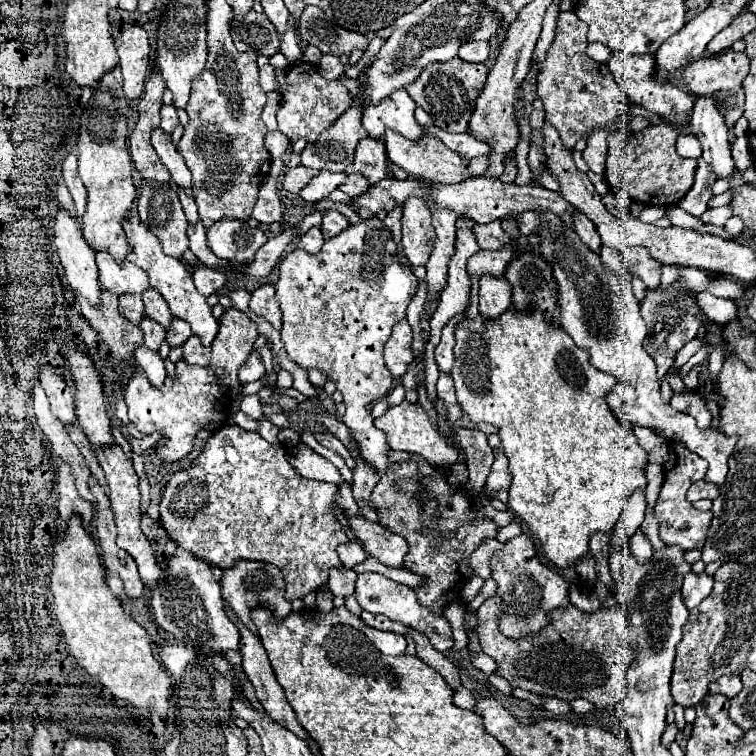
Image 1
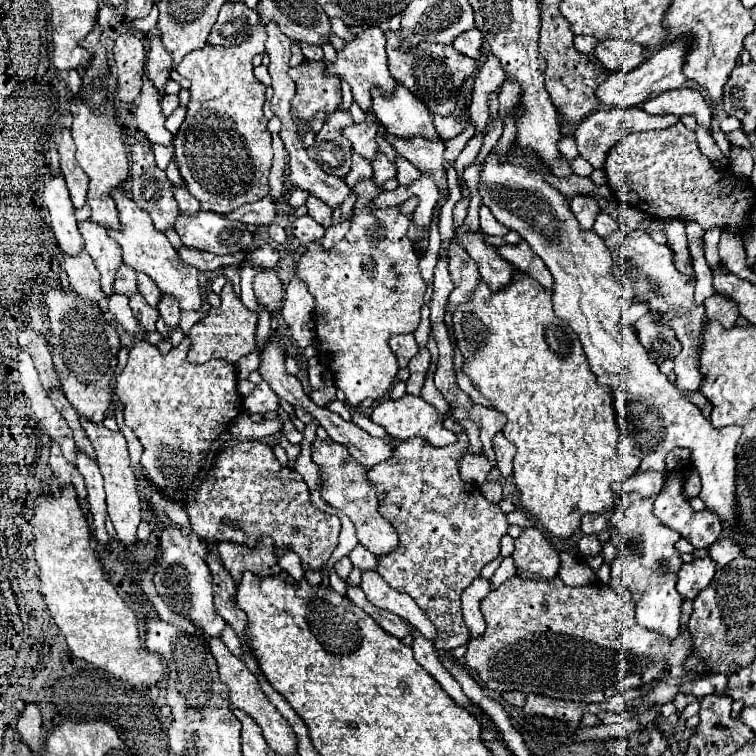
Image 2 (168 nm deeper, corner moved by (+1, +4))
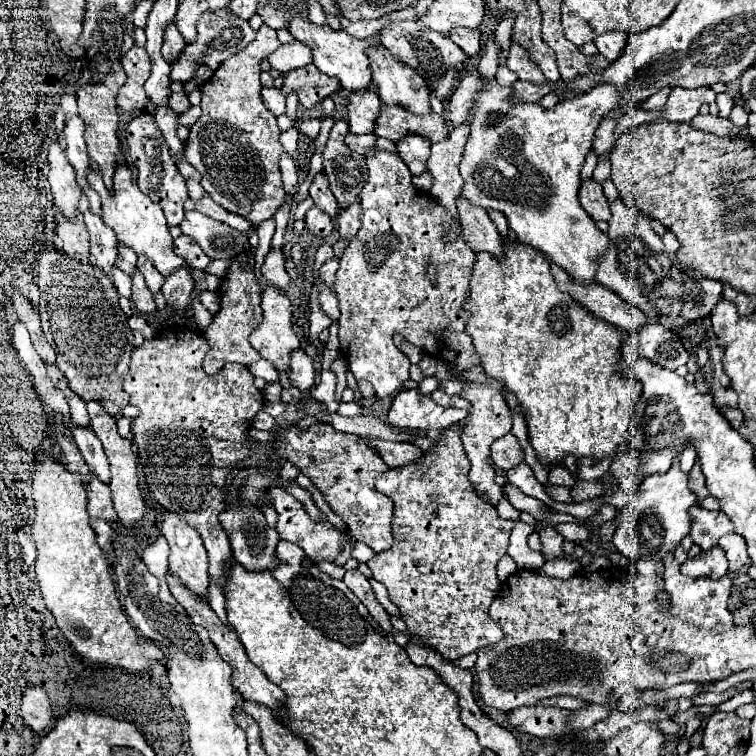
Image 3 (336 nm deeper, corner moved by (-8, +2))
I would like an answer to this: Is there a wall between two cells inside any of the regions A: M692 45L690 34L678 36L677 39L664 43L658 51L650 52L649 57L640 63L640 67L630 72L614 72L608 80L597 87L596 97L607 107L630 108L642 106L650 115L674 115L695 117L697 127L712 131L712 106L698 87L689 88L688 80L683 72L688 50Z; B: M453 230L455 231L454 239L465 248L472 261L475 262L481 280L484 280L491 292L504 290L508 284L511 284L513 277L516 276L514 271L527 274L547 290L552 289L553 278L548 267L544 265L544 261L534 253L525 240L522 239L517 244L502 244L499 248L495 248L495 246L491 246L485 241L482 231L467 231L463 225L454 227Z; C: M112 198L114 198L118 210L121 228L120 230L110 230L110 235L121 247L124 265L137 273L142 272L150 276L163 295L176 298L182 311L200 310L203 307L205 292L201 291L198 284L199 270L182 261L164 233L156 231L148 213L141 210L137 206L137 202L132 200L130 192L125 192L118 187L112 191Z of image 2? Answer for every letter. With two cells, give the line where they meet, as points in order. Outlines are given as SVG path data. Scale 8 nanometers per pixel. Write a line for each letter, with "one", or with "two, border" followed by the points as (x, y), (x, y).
A: two, border (687, 85), (668, 89), (649, 98), (641, 105)
B: two, border (496, 248), (495, 251), (515, 270)
C: one

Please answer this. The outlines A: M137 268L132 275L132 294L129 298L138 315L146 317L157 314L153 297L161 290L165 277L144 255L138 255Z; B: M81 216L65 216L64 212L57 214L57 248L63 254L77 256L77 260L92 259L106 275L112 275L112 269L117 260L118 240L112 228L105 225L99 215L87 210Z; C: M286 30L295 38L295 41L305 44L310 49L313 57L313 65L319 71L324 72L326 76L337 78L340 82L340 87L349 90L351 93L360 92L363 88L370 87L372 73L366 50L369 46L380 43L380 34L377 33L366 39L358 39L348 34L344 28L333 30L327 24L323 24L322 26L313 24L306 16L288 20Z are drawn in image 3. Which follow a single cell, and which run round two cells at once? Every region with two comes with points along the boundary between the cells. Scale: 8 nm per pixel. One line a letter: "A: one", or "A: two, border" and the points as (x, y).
A: two, border (138, 270), (146, 286), (154, 294)
B: two, border (84, 218), (83, 223), (88, 236), (89, 253), (92, 258)
C: one

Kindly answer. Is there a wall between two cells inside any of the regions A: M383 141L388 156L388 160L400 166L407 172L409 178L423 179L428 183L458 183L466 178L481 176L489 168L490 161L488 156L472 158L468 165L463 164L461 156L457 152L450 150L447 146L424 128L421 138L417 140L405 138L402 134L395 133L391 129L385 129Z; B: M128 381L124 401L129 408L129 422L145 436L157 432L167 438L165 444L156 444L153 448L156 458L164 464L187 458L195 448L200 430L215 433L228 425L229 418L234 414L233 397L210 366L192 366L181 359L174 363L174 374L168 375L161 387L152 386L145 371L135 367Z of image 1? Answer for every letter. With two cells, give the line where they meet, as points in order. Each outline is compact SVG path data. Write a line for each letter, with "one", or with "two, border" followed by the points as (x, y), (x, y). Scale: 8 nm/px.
A: one
B: one

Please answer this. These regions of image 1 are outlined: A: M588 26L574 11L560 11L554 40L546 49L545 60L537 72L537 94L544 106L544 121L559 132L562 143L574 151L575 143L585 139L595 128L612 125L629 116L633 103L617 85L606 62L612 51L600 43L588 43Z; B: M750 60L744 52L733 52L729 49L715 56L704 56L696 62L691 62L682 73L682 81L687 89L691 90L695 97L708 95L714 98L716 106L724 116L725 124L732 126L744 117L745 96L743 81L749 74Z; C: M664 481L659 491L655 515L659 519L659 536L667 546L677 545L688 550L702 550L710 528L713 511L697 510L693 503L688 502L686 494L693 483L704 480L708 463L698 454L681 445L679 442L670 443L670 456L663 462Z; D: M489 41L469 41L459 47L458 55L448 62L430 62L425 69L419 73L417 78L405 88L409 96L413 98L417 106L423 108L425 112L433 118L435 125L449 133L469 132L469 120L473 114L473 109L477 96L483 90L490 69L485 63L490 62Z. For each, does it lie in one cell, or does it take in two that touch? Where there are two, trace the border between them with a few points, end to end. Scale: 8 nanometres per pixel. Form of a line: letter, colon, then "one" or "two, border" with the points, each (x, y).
A: two, border (588, 43), (585, 52), (593, 59), (605, 63)
B: one
C: one
D: two, border (458, 54), (466, 61), (484, 63)

